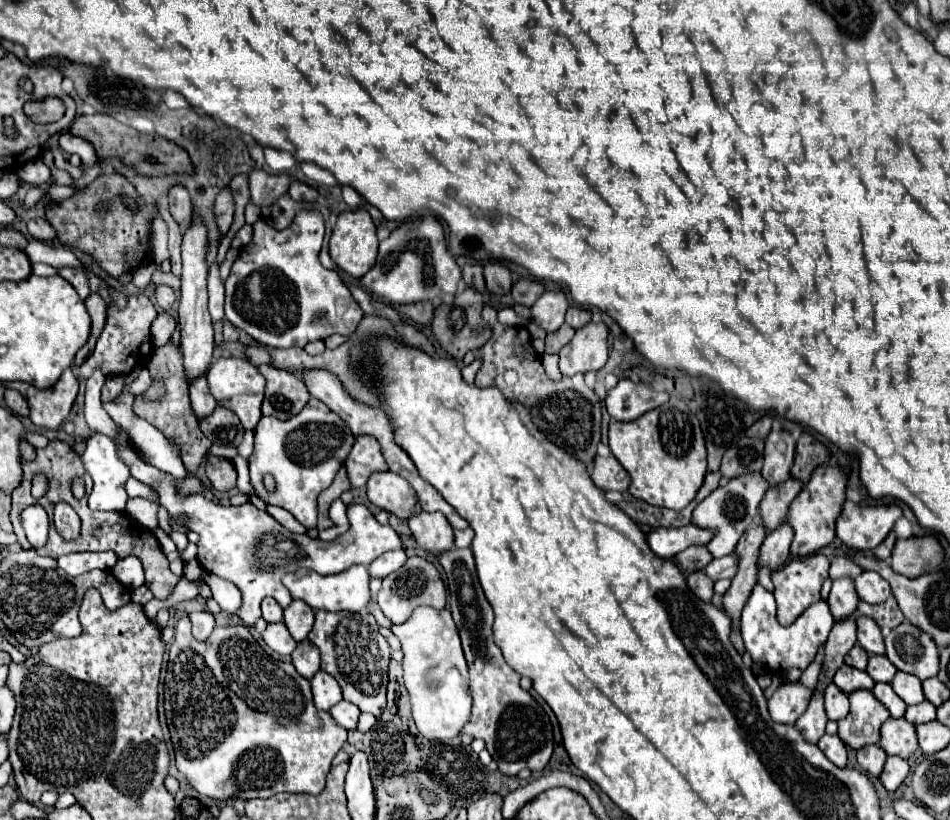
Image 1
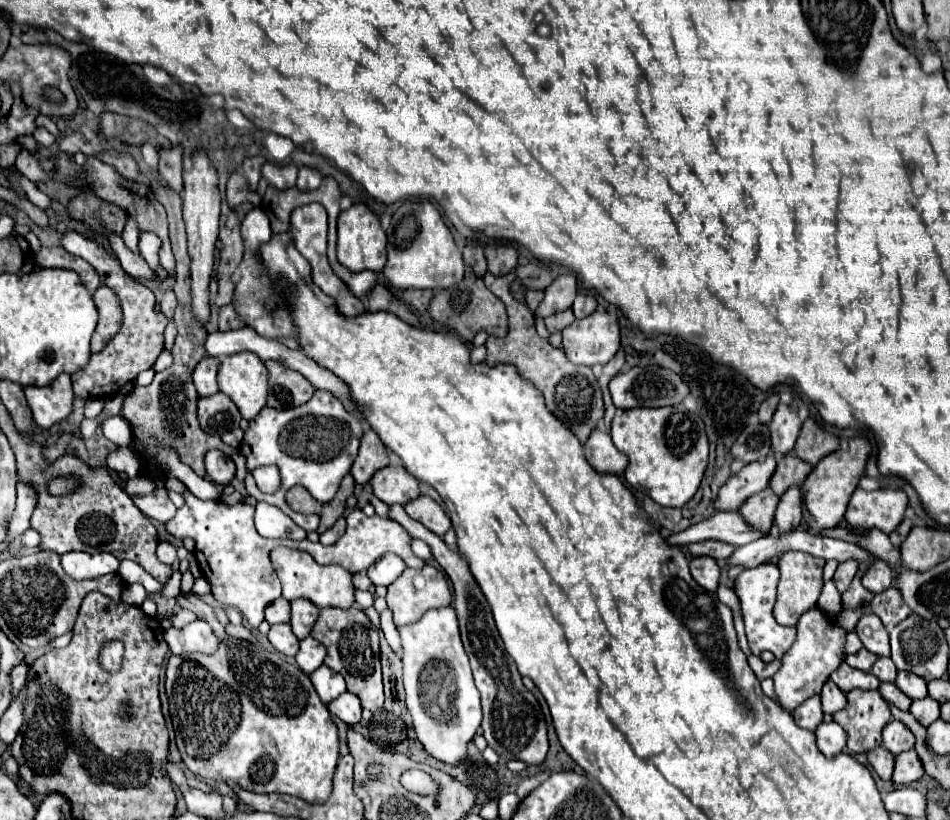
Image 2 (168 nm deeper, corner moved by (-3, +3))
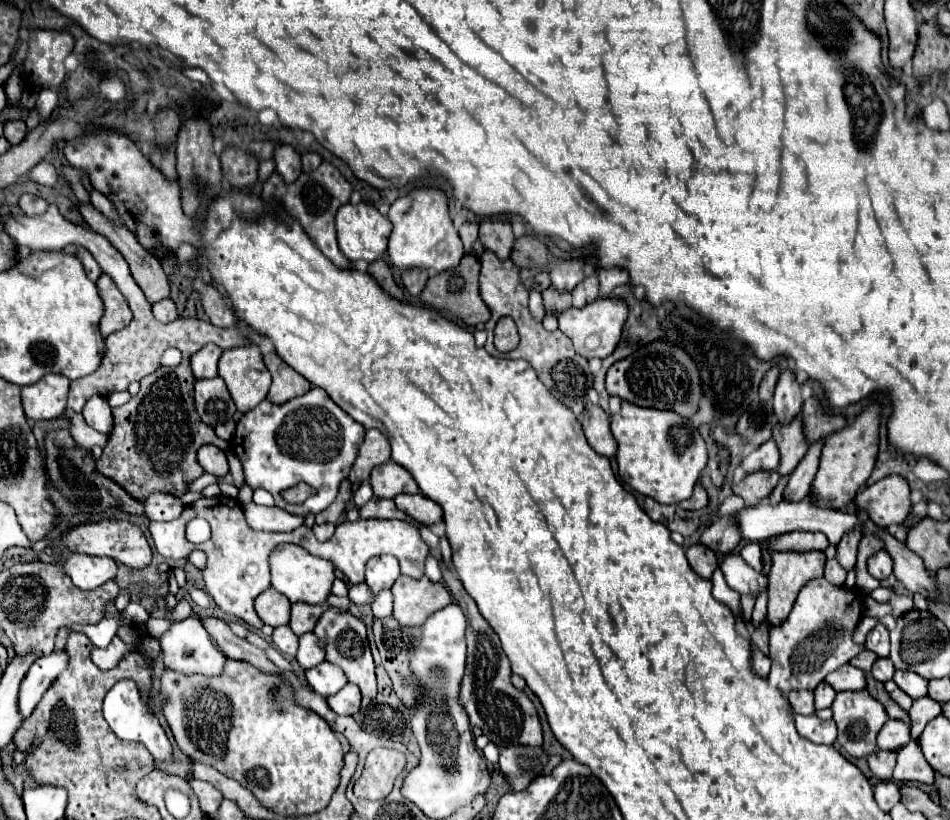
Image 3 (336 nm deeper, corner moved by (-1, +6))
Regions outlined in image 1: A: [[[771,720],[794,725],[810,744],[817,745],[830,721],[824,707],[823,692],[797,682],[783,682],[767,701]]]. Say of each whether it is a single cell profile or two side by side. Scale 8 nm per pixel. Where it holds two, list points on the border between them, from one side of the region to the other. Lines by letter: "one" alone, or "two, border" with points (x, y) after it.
A: two, border (815, 690), (808, 701), (808, 705), (796, 719), (794, 725)

